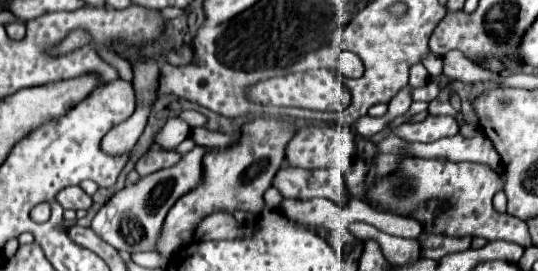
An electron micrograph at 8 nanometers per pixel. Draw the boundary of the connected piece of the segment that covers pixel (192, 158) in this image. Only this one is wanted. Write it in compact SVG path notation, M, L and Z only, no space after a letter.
M194 147L190 153L182 155L182 159L174 167L166 167L162 171L156 171L152 175L140 177L138 183L128 185L120 189L92 219L92 229L96 235L100 235L106 243L110 243L114 249L122 249L128 253L136 251L152 251L156 245L156 239L160 235L162 223L170 207L186 195L186 191L196 189L204 179L202 173L202 147Z

